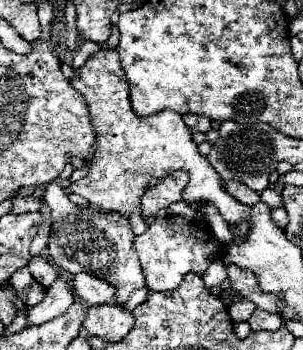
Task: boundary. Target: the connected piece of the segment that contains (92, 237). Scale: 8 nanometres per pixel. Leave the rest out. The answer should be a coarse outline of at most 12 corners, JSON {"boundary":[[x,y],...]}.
{"boundary":[[48,183],[48,251],[68,273],[114,285],[116,305],[144,287],[120,213],[74,205]]}

